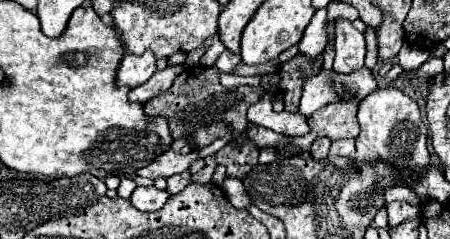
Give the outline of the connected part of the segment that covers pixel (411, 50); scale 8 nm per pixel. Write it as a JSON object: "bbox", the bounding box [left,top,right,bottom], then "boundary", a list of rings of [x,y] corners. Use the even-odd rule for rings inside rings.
{"bbox":[397,45,429,69],"boundary":[[[403,45],[399,55],[397,55],[397,63],[401,65],[401,69],[417,69],[421,63],[425,63],[429,59],[429,51],[427,49],[419,49],[419,47],[411,47],[411,45]]]}

